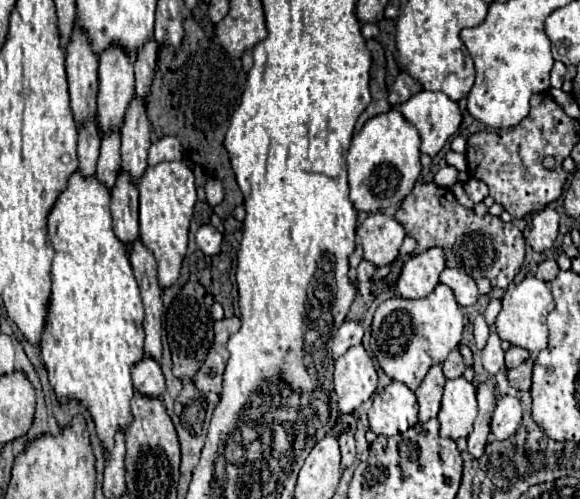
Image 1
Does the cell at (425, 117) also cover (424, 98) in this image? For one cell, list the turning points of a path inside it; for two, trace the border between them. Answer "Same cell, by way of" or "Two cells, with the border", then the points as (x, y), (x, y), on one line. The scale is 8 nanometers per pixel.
Same cell, by way of (423, 108)

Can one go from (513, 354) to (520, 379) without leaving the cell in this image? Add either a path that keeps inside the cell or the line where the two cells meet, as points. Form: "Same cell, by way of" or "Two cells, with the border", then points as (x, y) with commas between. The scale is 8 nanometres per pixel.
Two cells, with the border (508, 370), (513, 370), (514, 368), (517, 368), (518, 366), (520, 366), (520, 364), (522, 364), (522, 362), (525, 362), (529, 357), (532, 356)

